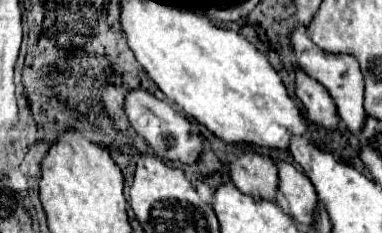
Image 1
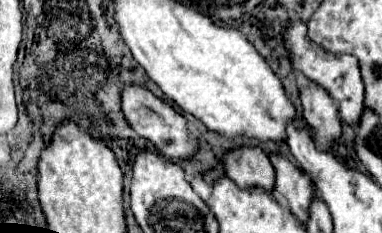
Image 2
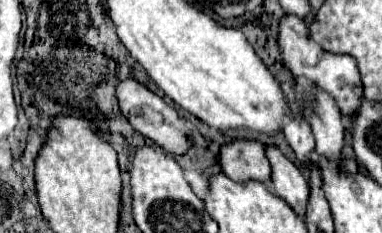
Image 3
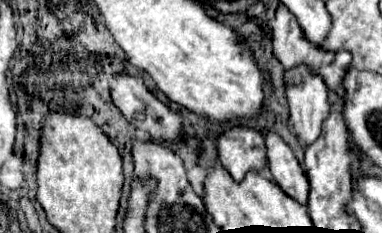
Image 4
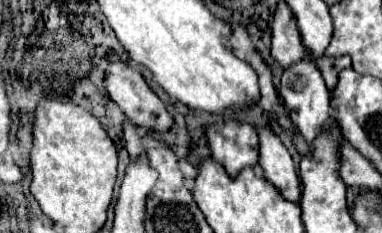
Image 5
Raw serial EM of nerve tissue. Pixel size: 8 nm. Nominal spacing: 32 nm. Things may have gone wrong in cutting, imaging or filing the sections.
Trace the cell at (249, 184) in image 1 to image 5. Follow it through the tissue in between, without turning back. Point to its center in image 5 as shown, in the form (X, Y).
(235, 145)

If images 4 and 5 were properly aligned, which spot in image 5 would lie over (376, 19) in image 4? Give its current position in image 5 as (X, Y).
(377, 24)

